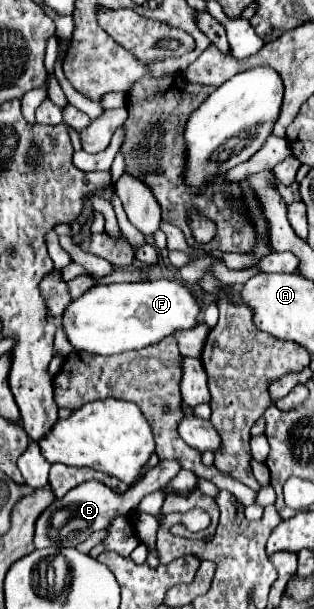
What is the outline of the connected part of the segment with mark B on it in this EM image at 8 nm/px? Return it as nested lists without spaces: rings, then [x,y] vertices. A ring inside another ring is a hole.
[[[161,461],[157,463],[153,469],[149,469],[145,473],[145,477],[141,477],[133,487],[129,487],[125,493],[115,493],[111,491],[107,485],[97,483],[97,481],[89,481],[89,483],[81,483],[77,487],[73,487],[65,497],[55,499],[49,509],[45,509],[37,523],[35,523],[35,549],[45,549],[45,547],[77,547],[79,543],[83,543],[93,531],[101,531],[107,529],[111,525],[113,519],[117,517],[127,517],[133,515],[137,511],[139,501],[159,489],[165,489],[165,485],[179,473],[181,465],[177,465],[177,461]],[[57,511],[65,511],[65,521],[55,527],[53,525],[53,517]]]

